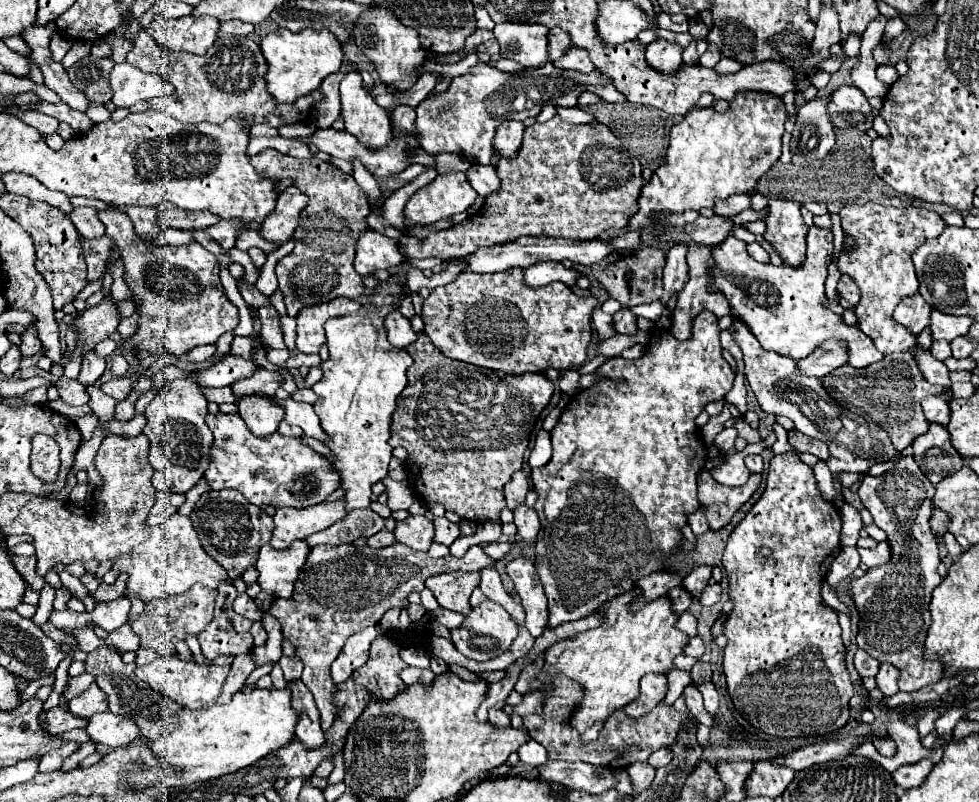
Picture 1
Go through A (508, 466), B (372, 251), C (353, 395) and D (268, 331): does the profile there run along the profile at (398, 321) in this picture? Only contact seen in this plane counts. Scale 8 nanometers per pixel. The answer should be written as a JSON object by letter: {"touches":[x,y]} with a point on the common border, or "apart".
{"A":{"touches":[412,342]},"B":"apart","C":{"touches":[386,332]},"D":"apart"}

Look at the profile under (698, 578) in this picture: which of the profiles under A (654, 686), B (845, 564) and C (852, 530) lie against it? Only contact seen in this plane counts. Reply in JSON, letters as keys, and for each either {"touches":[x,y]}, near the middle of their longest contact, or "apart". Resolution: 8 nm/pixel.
{"A":"apart","B":"apart","C":"apart"}

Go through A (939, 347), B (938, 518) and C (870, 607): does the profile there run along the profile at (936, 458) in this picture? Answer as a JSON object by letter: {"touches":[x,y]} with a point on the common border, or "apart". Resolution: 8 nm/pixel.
{"A":"apart","B":"apart","C":{"touches":[924,474]}}

